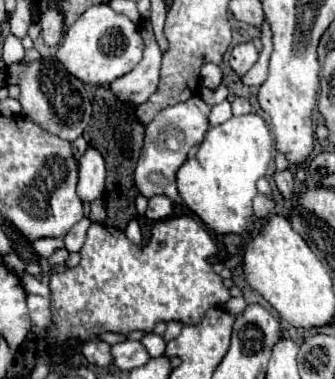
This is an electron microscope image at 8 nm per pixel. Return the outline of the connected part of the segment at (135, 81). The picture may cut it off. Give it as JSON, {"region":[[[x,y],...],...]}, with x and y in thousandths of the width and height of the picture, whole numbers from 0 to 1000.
{"region":[[[427,50],[415,61],[421,98],[433,108],[433,135],[427,156],[367,203],[343,208],[325,235],[349,251],[349,261],[391,272],[391,277],[421,277],[469,240],[475,219],[475,172],[481,172],[481,129],[463,108],[451,55]]]}

